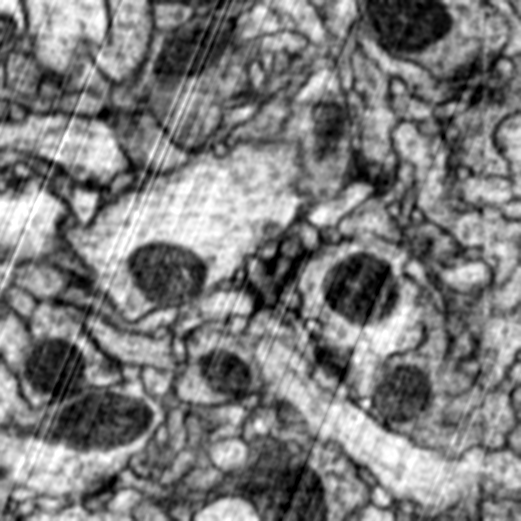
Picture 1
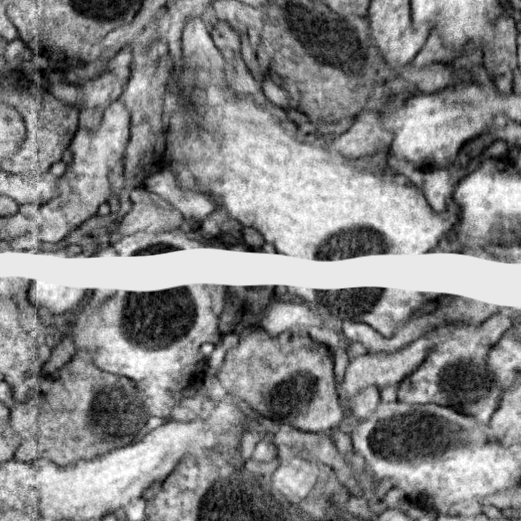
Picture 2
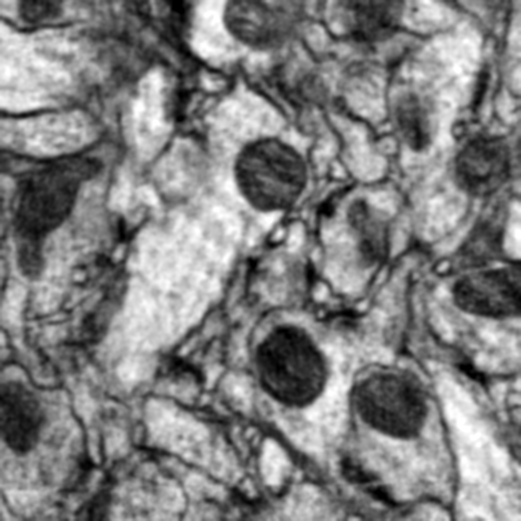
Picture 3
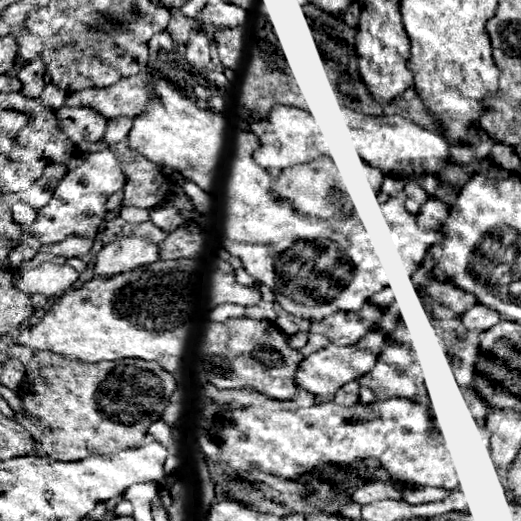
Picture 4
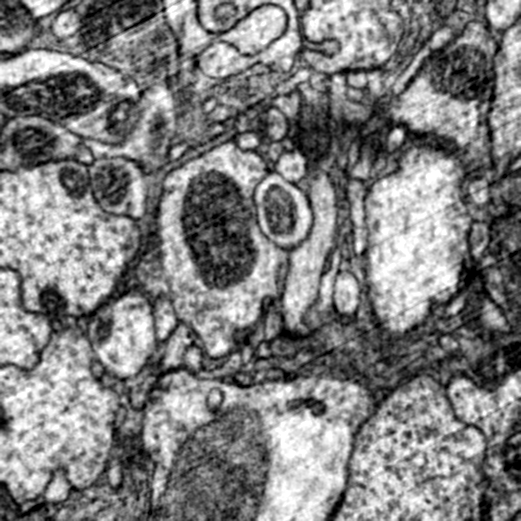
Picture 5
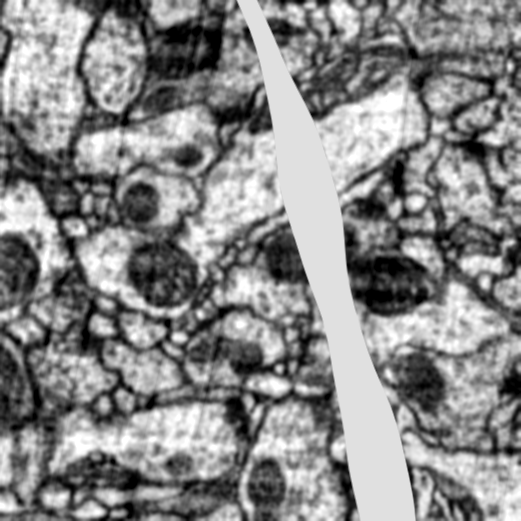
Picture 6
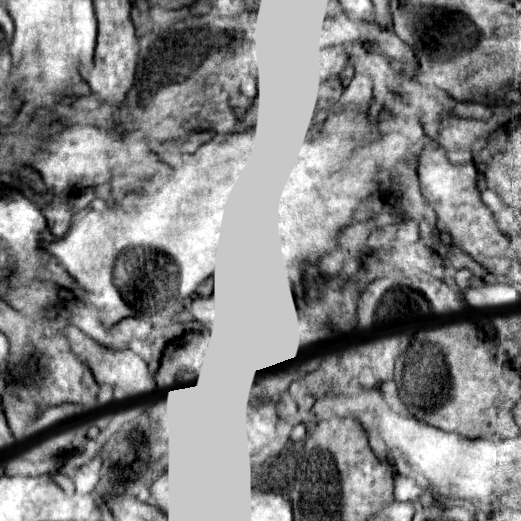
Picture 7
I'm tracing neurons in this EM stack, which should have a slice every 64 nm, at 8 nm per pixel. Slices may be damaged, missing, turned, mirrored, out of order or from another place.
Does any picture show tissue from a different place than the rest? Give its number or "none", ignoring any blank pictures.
5

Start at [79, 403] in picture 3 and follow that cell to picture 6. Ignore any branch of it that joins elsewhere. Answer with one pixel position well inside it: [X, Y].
[443, 94]

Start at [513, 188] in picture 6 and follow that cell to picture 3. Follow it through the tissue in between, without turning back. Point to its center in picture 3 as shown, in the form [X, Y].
[217, 491]

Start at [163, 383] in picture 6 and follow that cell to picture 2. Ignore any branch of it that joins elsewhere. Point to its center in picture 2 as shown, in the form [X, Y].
[381, 371]

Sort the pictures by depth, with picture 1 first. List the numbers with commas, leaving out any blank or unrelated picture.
1, 2, 7, 3, 4, 6

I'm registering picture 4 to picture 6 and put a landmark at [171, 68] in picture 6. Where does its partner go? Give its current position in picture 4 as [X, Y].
[331, 59]

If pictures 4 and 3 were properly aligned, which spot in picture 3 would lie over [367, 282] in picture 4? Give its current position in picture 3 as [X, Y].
[280, 130]

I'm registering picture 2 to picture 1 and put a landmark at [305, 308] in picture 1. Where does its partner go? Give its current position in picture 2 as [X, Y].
[214, 332]

